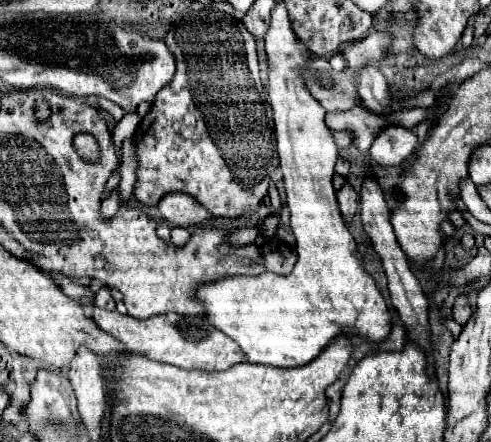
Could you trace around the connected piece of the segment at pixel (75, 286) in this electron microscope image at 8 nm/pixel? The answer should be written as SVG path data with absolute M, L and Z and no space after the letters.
M55 275L53 277L59 285L61 285L61 289L69 295L69 297L73 297L73 299L79 299L79 297L93 296L93 291L89 287L83 287L83 285L79 285L79 283L71 283L71 281L67 281L67 277L63 277L63 275Z

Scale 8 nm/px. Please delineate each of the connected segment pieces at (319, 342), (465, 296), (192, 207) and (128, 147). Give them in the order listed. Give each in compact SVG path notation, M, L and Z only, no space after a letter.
M279 1L271 11L269 31L265 35L265 53L269 67L269 99L275 121L277 153L283 171L283 183L287 191L287 205L291 211L291 229L297 239L297 265L289 275L261 273L261 275L231 275L217 277L195 289L195 301L205 309L205 321L215 325L221 333L231 337L245 353L247 363L263 363L273 367L301 367L313 361L321 349L339 333L351 331L353 335L367 337L369 341L381 341L391 331L391 315L387 305L375 287L373 277L363 269L363 257L357 251L357 243L351 237L335 197L333 167L337 161L337 143L333 131L325 125L325 109L305 89L303 71L313 59L313 53L295 37L285 1Z
M461 293L457 299L455 299L455 305L453 305L453 319L459 323L459 325L465 325L467 319L471 317L473 309L469 305L469 293Z
M167 193L167 197L159 201L157 209L169 225L179 227L197 225L209 219L207 209L203 209L203 205L199 205L193 197L187 197L187 193Z
M131 139L123 141L123 163L121 163L121 203L129 199L135 185L135 145L131 145Z

